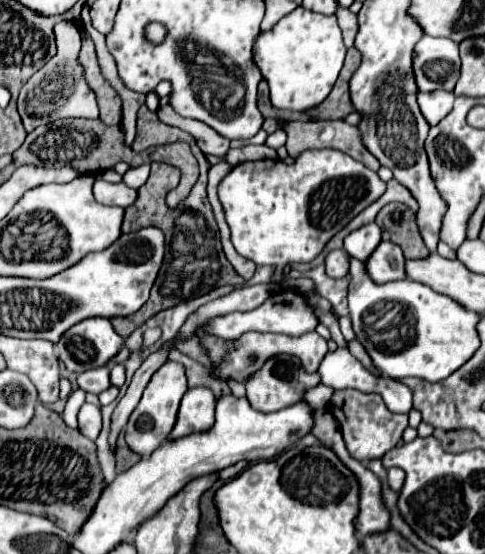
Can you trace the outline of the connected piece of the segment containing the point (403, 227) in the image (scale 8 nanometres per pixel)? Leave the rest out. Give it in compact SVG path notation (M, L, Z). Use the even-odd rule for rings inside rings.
M386 204L376 216L376 224L382 228L382 240L398 244L408 260L430 256L430 250L424 246L418 226L414 224L414 212L408 206Z

